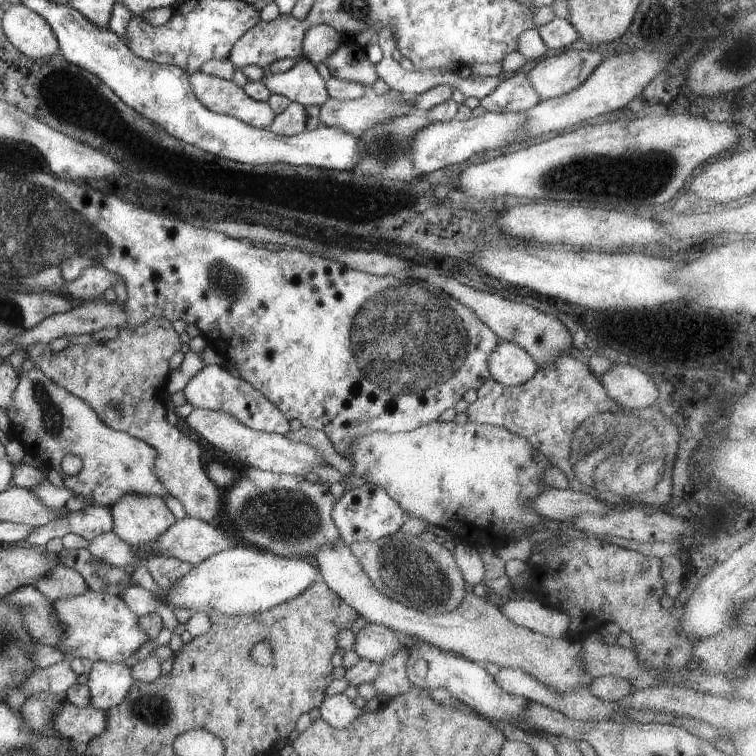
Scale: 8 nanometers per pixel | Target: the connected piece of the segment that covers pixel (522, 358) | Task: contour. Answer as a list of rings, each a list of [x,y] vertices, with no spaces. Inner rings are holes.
[[[498,340],[495,350],[491,350],[487,368],[493,380],[508,387],[527,382],[538,369],[523,348],[503,340]]]

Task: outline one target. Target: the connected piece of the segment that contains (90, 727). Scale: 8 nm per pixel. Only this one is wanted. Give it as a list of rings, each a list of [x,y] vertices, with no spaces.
[[[62,703],[57,710],[51,712],[51,720],[53,728],[63,738],[84,747],[93,736],[101,734],[105,728],[106,711],[95,710],[91,705],[77,708]]]

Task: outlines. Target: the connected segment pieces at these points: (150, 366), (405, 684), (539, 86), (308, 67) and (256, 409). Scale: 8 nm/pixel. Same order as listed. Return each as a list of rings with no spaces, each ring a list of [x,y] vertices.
[[[151,315],[151,318],[141,326],[127,328],[127,326],[121,325],[121,328],[118,328],[117,336],[107,340],[107,342],[92,342],[84,345],[70,344],[58,352],[52,351],[48,344],[33,344],[33,346],[26,346],[24,350],[25,359],[31,361],[33,369],[42,372],[57,386],[67,390],[69,394],[81,398],[97,414],[97,418],[105,426],[116,431],[123,431],[153,447],[156,452],[153,474],[159,478],[165,492],[179,500],[187,517],[219,526],[221,523],[219,514],[221,514],[221,506],[223,506],[222,490],[218,489],[207,478],[207,474],[201,468],[199,461],[201,448],[199,448],[197,442],[193,442],[191,438],[187,438],[175,426],[167,423],[166,412],[163,407],[163,398],[165,397],[163,383],[170,372],[167,360],[171,358],[172,354],[179,351],[181,345],[179,334],[171,328],[171,321]]]
[[[402,647],[392,658],[381,662],[380,673],[371,683],[376,695],[395,697],[406,694],[413,687],[406,676],[407,649]]]
[[[592,48],[568,49],[537,61],[526,74],[541,99],[550,99],[577,88],[601,60],[603,56]]]
[[[306,58],[297,60],[289,70],[282,73],[265,72],[261,84],[270,94],[283,95],[290,102],[297,102],[303,107],[321,106],[327,100],[324,78]]]
[[[203,365],[203,368],[185,384],[181,392],[185,402],[191,404],[193,409],[226,412],[243,426],[264,433],[284,435],[289,431],[289,420],[267,398],[263,398],[253,386],[244,380],[234,378],[224,366]]]

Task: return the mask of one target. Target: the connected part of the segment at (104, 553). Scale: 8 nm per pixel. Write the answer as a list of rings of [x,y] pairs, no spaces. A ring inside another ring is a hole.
[[[112,530],[103,534],[97,534],[91,542],[88,542],[86,549],[89,550],[89,554],[92,557],[105,561],[111,566],[131,570],[141,565],[141,563],[137,563],[135,552]]]

